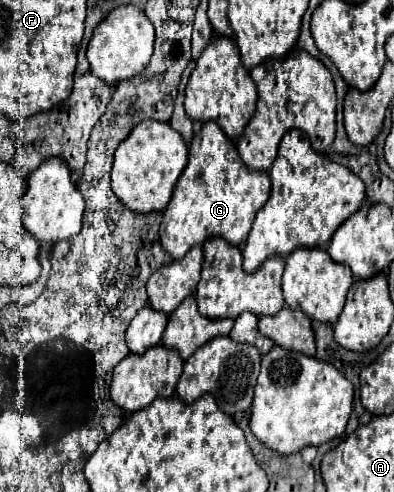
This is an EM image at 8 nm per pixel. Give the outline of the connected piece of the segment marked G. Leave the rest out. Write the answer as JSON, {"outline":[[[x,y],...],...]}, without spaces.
{"outline":[[[207,121],[189,145],[189,165],[179,177],[173,197],[163,211],[159,229],[161,245],[173,259],[183,259],[191,247],[203,245],[205,239],[213,235],[221,235],[227,243],[241,245],[251,231],[257,211],[267,203],[269,195],[269,175],[245,167],[237,155],[235,143],[215,121]]]}

